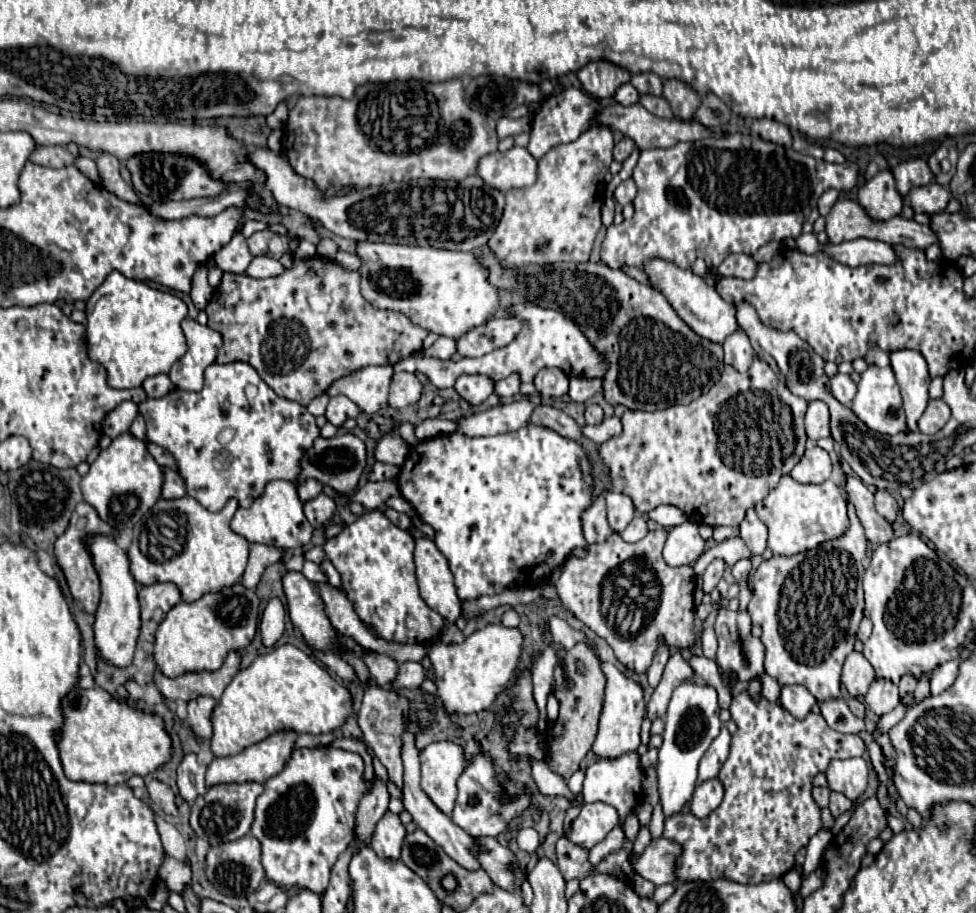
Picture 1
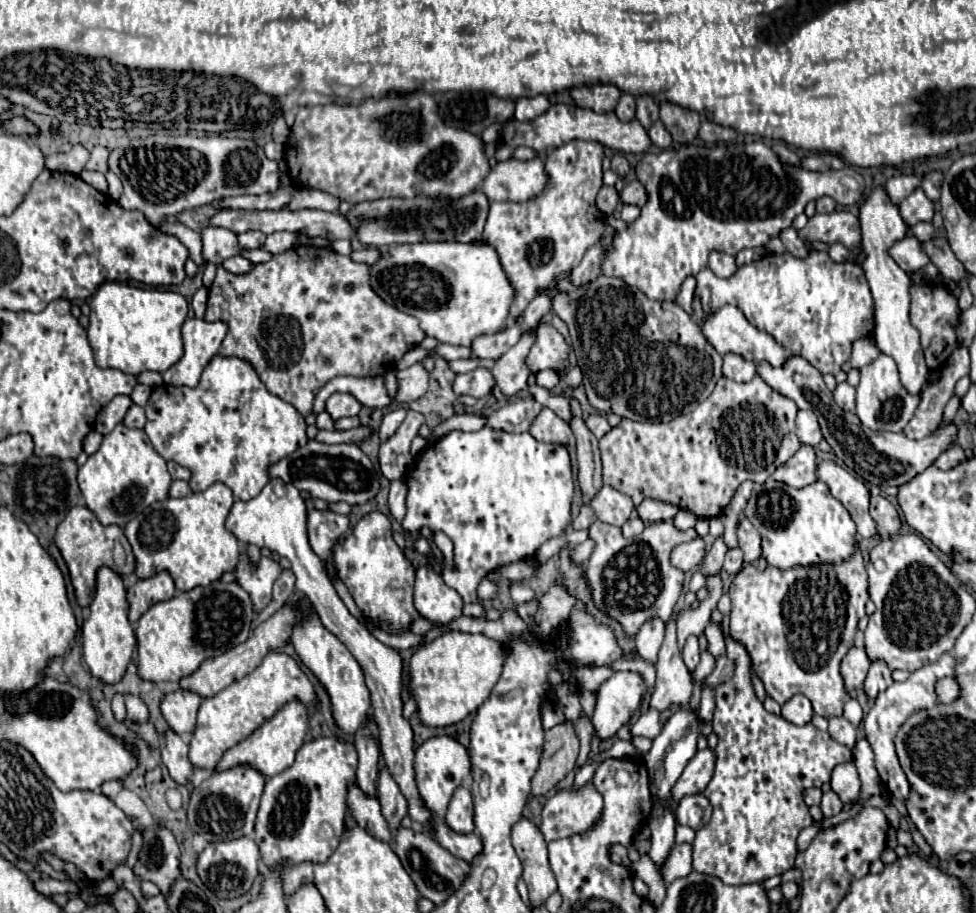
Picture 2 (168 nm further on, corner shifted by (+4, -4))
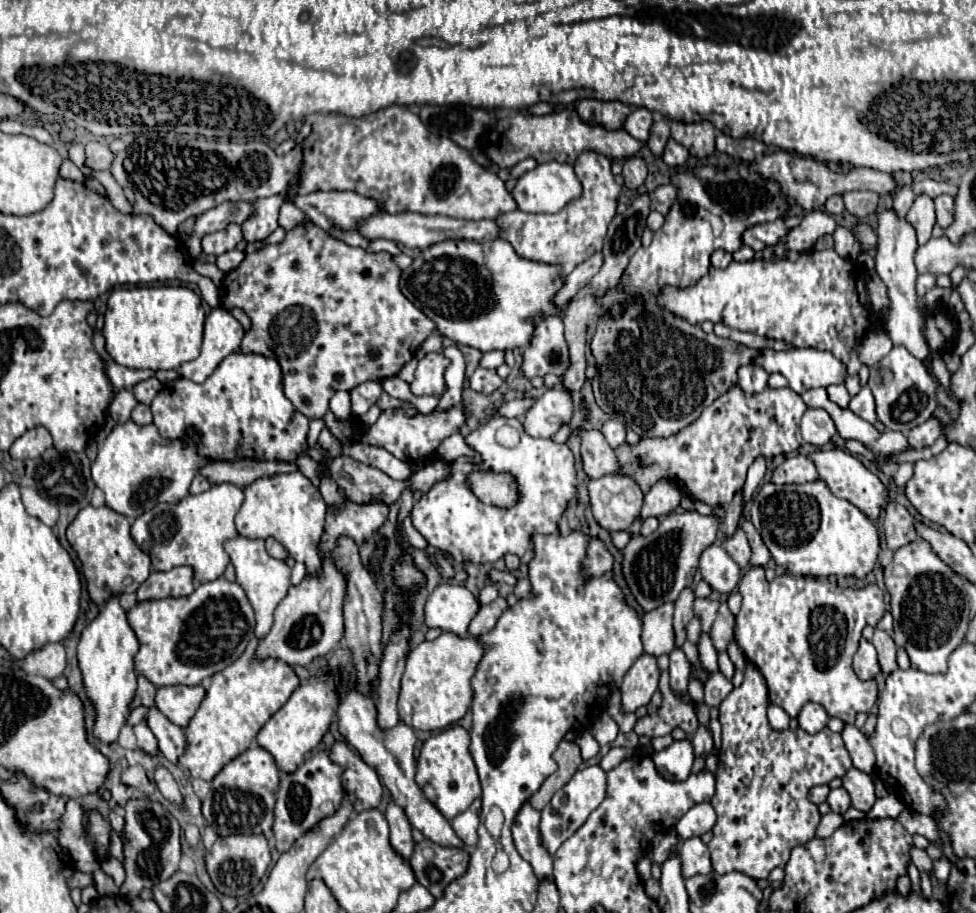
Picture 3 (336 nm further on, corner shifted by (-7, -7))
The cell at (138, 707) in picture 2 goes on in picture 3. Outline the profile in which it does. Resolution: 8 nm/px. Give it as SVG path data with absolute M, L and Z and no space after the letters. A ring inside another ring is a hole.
M142 718L142 720L134 726L134 734L136 734L136 740L138 740L138 748L142 748L144 752L150 752L150 754L156 754L156 752L158 752L156 738L154 738L152 730L148 728L146 718Z

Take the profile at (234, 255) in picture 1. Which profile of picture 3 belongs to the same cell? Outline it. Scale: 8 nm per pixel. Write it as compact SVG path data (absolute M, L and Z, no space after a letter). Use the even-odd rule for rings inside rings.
M228 224L220 232L212 232L208 236L202 236L202 250L210 256L220 256L224 252L234 250L242 242L242 228L238 224Z

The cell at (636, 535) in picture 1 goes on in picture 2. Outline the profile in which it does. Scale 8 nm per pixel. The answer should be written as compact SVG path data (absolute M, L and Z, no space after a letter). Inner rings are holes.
M633 515L621 529L623 529L625 537L635 537L635 535L639 535L645 529L645 523L637 515Z

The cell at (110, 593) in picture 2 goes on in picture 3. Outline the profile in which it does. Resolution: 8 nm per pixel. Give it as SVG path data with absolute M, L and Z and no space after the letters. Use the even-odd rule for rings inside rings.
M112 596L100 610L100 614L84 628L78 644L78 662L84 676L84 686L96 710L94 736L104 742L114 742L130 712L130 702L136 692L138 672L134 670L134 656L140 648L132 626L128 624L126 610L120 606L118 596Z

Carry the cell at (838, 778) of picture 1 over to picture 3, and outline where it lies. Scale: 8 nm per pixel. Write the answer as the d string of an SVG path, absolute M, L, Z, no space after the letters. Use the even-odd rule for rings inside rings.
M850 768L846 772L846 776L842 778L842 786L850 794L852 806L862 812L868 812L872 808L872 804L876 802L872 778L866 772L860 772L858 768Z

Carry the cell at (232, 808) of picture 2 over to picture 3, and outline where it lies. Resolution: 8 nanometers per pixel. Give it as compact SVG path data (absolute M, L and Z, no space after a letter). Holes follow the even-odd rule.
M252 744L246 752L242 752L228 766L224 766L212 780L212 790L202 800L202 814L206 818L206 824L218 836L268 834L272 830L278 782L280 772L274 758L258 744Z

